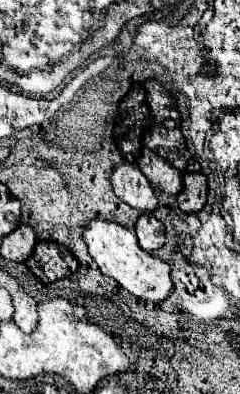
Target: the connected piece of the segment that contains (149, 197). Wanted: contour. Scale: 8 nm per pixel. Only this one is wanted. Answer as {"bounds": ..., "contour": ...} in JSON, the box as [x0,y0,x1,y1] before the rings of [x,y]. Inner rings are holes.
{"bounds":[109,163,157,213],"contour":[[[121,163],[113,167],[113,175],[109,177],[113,185],[113,193],[131,205],[133,209],[139,209],[143,213],[151,213],[157,207],[157,197],[147,181],[147,177],[139,171],[139,167],[131,163]]]}

